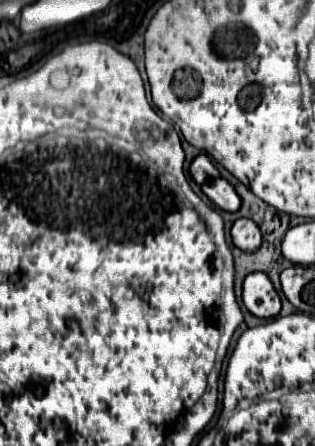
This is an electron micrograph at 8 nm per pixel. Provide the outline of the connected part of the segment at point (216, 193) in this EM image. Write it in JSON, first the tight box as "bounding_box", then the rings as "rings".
{"bounding_box":[202,177,242,213],"rings":[[[222,177],[204,183],[204,185],[202,185],[202,191],[204,191],[204,195],[206,195],[214,205],[218,205],[218,207],[224,209],[224,211],[234,213],[234,211],[238,211],[240,205],[242,205],[242,201],[240,201],[238,193],[234,191],[234,187],[232,187],[226,179],[222,179]]]}

